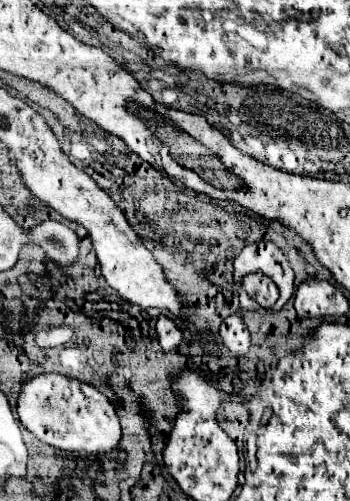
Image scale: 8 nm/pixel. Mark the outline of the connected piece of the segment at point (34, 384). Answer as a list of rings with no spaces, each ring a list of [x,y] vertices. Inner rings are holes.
[[[60,373],[34,377],[22,387],[18,397],[18,417],[40,441],[62,451],[106,455],[118,447],[122,437],[116,409],[106,401],[106,395],[84,381]]]

